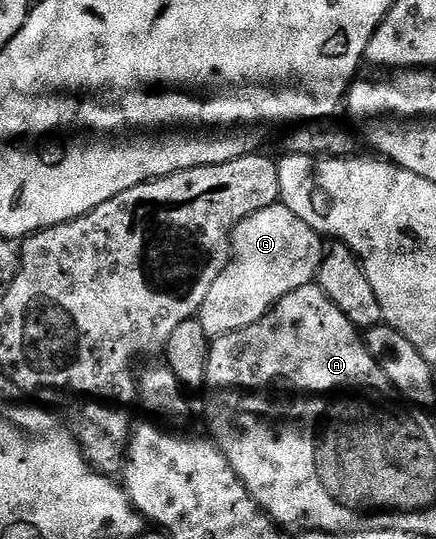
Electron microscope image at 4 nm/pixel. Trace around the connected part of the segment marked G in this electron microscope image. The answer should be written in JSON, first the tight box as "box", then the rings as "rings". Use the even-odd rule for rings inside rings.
{"box":[197,202,324,337],"rings":[[[282,202],[245,217],[231,235],[231,260],[221,277],[213,281],[205,305],[199,310],[197,317],[205,333],[208,337],[224,335],[261,321],[281,297],[289,297],[293,289],[316,282],[324,250],[324,236],[305,225],[305,221]]]}

